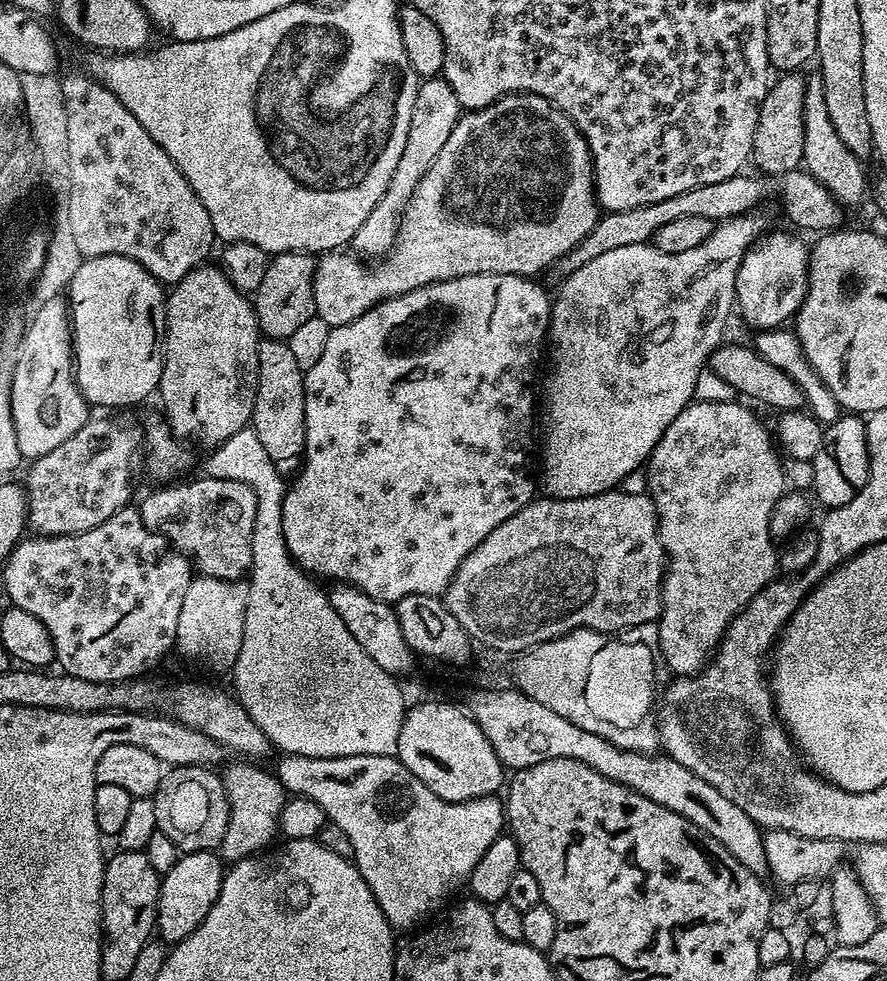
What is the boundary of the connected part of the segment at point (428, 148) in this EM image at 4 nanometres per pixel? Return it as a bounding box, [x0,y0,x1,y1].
[350,78,462,258]

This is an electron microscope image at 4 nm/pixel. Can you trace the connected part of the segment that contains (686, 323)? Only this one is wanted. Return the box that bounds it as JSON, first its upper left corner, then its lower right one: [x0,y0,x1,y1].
[542,214,766,500]

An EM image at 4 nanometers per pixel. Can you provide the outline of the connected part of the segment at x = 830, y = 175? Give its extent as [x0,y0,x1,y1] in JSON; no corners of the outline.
[803,74,866,205]

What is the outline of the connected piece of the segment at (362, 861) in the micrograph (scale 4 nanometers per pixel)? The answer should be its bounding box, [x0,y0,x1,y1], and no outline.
[274,754,506,930]

